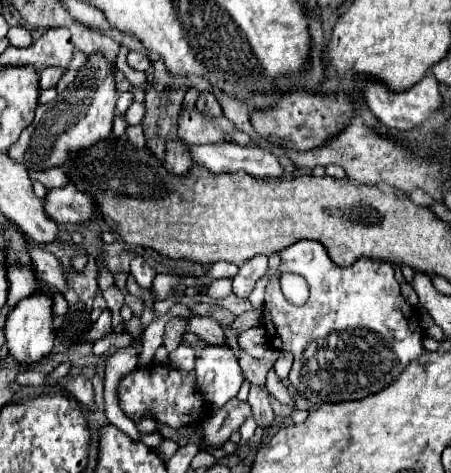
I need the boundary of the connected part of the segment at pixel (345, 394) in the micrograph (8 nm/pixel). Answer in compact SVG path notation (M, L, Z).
M298 241L284 249L280 257L280 271L298 273L308 281L310 299L302 307L288 303L280 291L280 279L274 277L266 287L264 325L270 347L294 353L294 365L288 379L298 389L298 393L312 405L356 401L372 393L380 393L382 389L392 385L392 381L396 381L396 377L402 373L402 369L406 369L406 365L410 365L410 361L426 353L426 333L420 327L416 309L400 293L400 285L394 279L392 263L358 259L350 267L338 267L328 257L324 245L316 241Z

